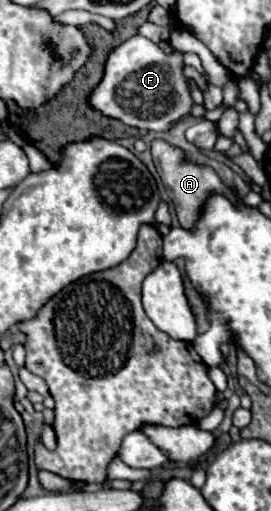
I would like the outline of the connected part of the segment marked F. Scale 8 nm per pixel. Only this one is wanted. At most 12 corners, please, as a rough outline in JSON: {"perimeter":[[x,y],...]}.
{"perimeter":[[135,34],[91,106],[167,132],[193,108],[181,50]]}

